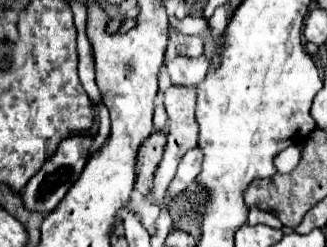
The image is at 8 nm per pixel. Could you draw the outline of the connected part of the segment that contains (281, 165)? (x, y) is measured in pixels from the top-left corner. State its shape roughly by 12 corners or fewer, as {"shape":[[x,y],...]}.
{"shape":[[298,145],[288,147],[274,157],[278,173],[288,173],[298,165]]}

